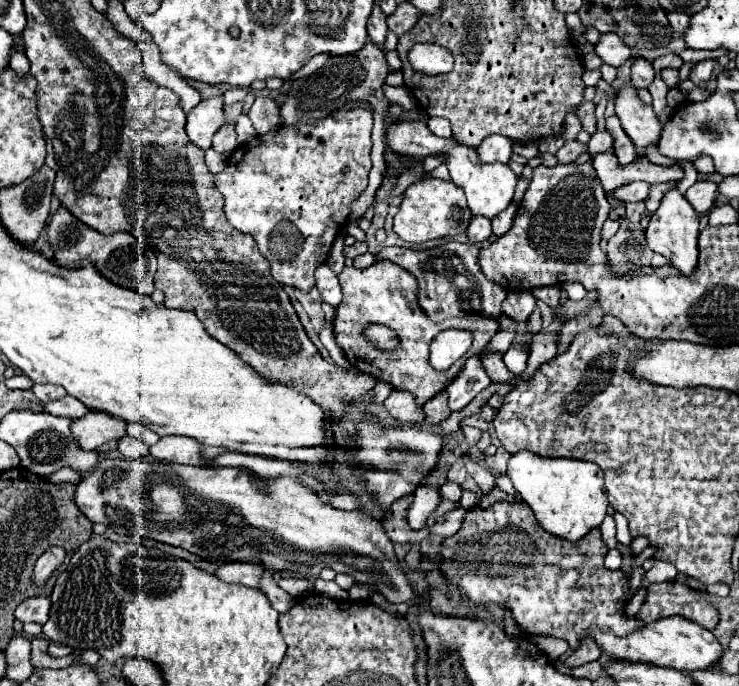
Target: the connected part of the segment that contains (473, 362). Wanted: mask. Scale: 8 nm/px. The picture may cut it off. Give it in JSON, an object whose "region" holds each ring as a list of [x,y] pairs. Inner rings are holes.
{"region":[[[480,354],[468,358],[462,372],[446,388],[446,392],[450,396],[450,408],[466,408],[470,404],[470,400],[480,390],[484,390],[488,384],[490,384],[490,378],[482,368]]]}

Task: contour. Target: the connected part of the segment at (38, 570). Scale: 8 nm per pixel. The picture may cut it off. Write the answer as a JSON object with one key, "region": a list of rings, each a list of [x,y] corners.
{"region":[[[48,548],[34,564],[34,572],[32,572],[32,584],[36,586],[44,586],[48,582],[48,578],[52,576],[52,572],[64,562],[64,550],[62,548]]]}

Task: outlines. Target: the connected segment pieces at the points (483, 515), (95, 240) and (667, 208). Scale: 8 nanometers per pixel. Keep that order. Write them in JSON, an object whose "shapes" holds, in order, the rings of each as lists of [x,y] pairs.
{"shapes":[[[[518,500],[494,502],[488,508],[472,508],[460,530],[444,540],[444,552],[440,556],[440,570],[450,584],[456,584],[460,594],[468,596],[474,604],[498,604],[512,612],[516,626],[528,634],[546,634],[562,638],[570,648],[580,648],[584,638],[592,638],[602,652],[612,660],[652,664],[674,670],[706,670],[722,656],[722,646],[704,626],[690,622],[684,616],[660,618],[654,624],[644,624],[636,616],[626,614],[630,602],[630,578],[622,570],[604,568],[604,556],[608,548],[602,542],[598,528],[588,532],[578,542],[570,542],[548,534],[534,518],[532,508]]],[[[58,208],[58,212],[52,216],[52,222],[48,226],[48,240],[54,248],[54,260],[56,264],[64,268],[82,268],[88,262],[96,264],[98,272],[102,272],[110,282],[132,288],[138,294],[152,294],[154,290],[154,274],[156,274],[156,254],[150,246],[136,244],[136,238],[130,232],[116,232],[110,236],[104,236],[96,232],[94,228],[88,228],[78,218],[74,218],[66,208]]],[[[670,190],[662,198],[660,208],[654,214],[650,214],[646,242],[654,252],[660,252],[662,256],[666,256],[668,262],[676,266],[684,276],[692,274],[698,262],[698,214],[692,208],[692,204],[688,204],[684,194],[680,194],[678,190]]]]}

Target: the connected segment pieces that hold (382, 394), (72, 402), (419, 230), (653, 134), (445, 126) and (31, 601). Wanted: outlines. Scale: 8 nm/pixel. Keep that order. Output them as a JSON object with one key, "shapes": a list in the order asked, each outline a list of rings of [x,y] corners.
{"shapes":[[[[378,382],[376,386],[374,386],[374,390],[372,390],[372,402],[374,404],[384,404],[384,400],[390,396],[390,392],[392,392],[392,386],[390,384],[384,384],[384,382]]],[[[64,396],[56,402],[42,404],[42,410],[52,416],[70,416],[70,418],[82,418],[88,412],[88,408],[74,396]]],[[[420,178],[404,190],[404,198],[398,214],[394,216],[394,232],[406,242],[426,242],[442,236],[454,236],[468,228],[472,212],[466,204],[462,188],[456,188],[452,180]]],[[[626,84],[618,90],[616,116],[620,118],[624,132],[632,138],[638,154],[644,154],[646,146],[660,138],[662,124],[658,122],[654,110],[646,108],[640,100],[636,86]]],[[[430,118],[430,120],[428,120],[428,128],[430,128],[436,136],[442,136],[442,138],[450,138],[450,136],[452,136],[450,122],[448,122],[446,118]]],[[[32,596],[28,600],[24,600],[18,608],[16,608],[16,618],[20,622],[38,622],[44,624],[48,620],[48,610],[50,610],[50,598],[44,596]]]]}

